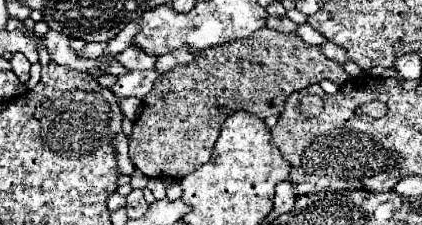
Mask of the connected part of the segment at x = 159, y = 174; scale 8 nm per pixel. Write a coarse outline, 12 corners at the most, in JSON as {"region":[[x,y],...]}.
{"region":[[263,28],[157,78],[129,136],[147,178],[209,160],[237,110],[349,76]]}

